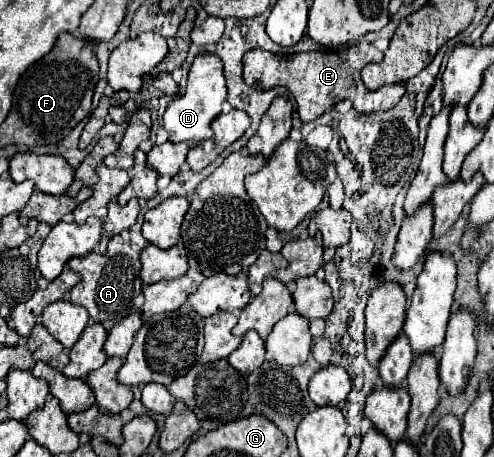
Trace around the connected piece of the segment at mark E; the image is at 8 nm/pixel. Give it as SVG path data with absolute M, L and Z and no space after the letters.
M367 42L353 44L345 50L299 52L293 56L281 56L281 54L265 52L261 48L253 48L243 56L243 68L245 68L243 78L245 78L245 84L255 90L269 90L273 86L287 88L295 96L301 122L311 122L319 118L337 100L351 100L357 112L369 114L369 112L393 108L403 96L403 84L383 86L375 92L363 86L359 72L367 62L373 62L373 60L379 60L379 50Z

